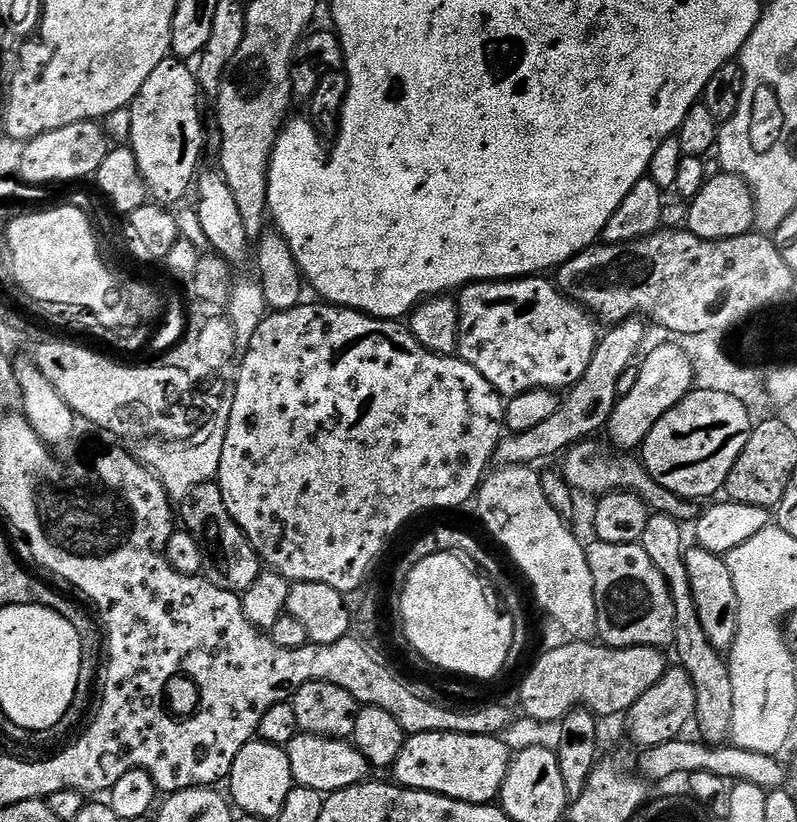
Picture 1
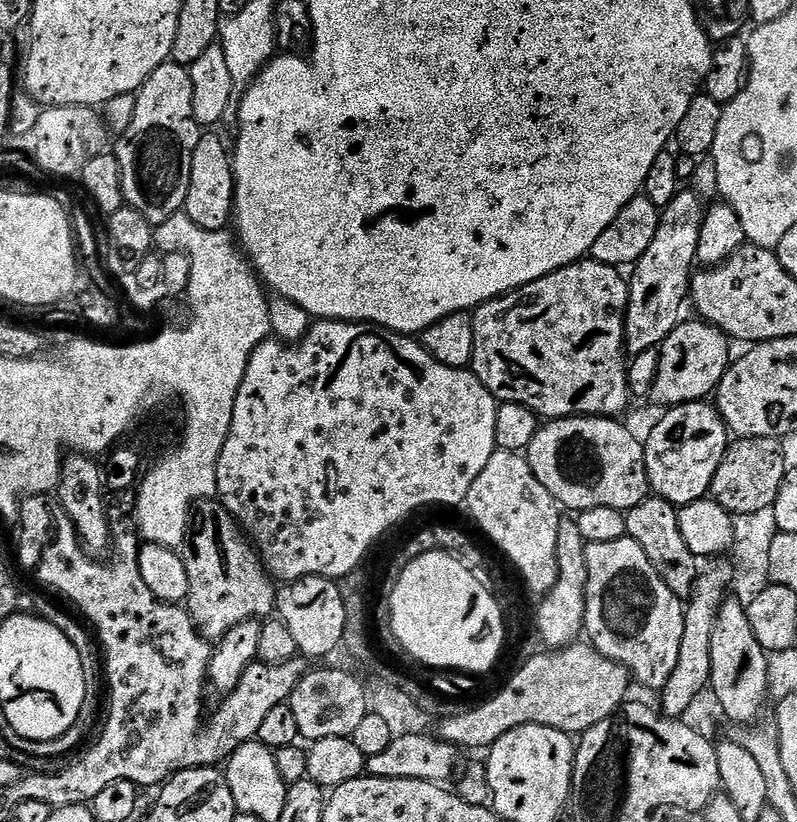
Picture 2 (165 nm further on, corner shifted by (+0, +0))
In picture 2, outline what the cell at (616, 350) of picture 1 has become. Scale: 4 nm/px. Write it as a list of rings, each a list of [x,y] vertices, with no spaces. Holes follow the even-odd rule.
[[[687,190],[677,192],[661,211],[658,234],[654,234],[654,242],[650,242],[649,249],[633,267],[633,274],[628,280],[624,342],[625,351],[629,355],[635,357],[648,349],[657,349],[681,323],[682,308],[690,296],[705,211],[706,204]]]

